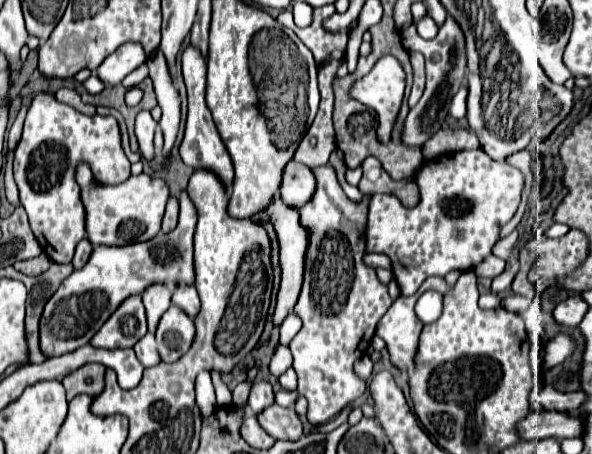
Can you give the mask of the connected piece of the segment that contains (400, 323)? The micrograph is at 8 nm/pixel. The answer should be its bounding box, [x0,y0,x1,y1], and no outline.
[376,277,452,371]

